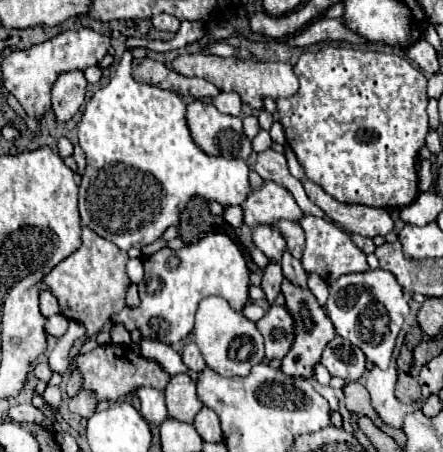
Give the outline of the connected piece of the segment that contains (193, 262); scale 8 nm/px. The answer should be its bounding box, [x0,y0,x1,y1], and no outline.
[111,234,249,344]

